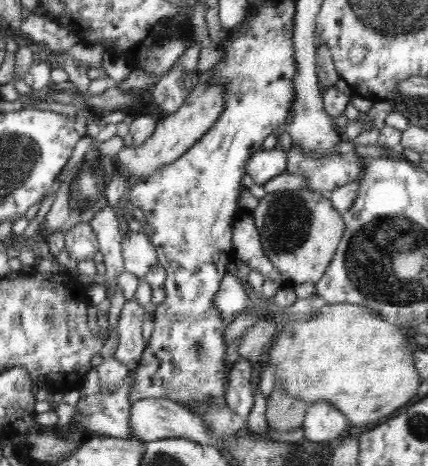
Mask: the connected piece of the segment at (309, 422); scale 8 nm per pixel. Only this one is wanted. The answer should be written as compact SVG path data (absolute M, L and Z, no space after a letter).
M316 401L308 407L302 428L304 440L333 445L351 432L346 415L328 401Z

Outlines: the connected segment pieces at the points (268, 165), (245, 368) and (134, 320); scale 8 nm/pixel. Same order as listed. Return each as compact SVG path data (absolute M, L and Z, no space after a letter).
M274 148L254 153L247 163L247 173L256 185L266 185L287 170L288 156L283 150Z
M248 359L234 363L229 370L225 390L226 404L245 421L254 406L254 393L250 387L252 369L253 363Z
M132 297L132 300L125 302L117 324L119 342L114 357L122 361L130 371L134 371L146 348L146 342L142 337L144 314L146 314L144 307L138 305L135 297Z

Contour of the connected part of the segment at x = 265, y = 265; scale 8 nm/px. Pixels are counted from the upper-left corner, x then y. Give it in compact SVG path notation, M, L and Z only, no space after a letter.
M252 216L237 218L233 224L231 245L233 246L232 256L244 261L251 270L264 272L276 285L284 282L282 274L278 272L276 266L271 266L269 258L266 257L266 253L262 249L260 235L255 226L255 219Z

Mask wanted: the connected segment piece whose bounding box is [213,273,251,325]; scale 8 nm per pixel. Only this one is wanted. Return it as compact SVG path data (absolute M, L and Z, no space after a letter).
M227 273L222 280L218 294L213 299L216 310L219 310L225 324L230 324L241 310L246 308L251 295L246 294L242 281Z

